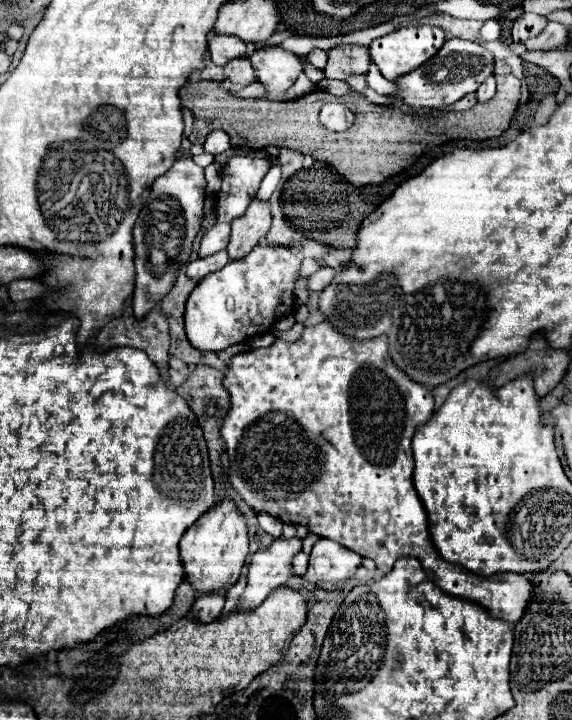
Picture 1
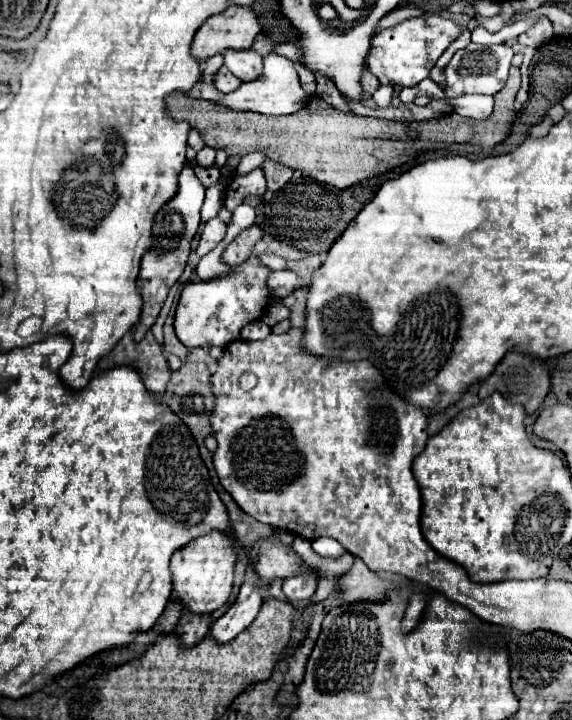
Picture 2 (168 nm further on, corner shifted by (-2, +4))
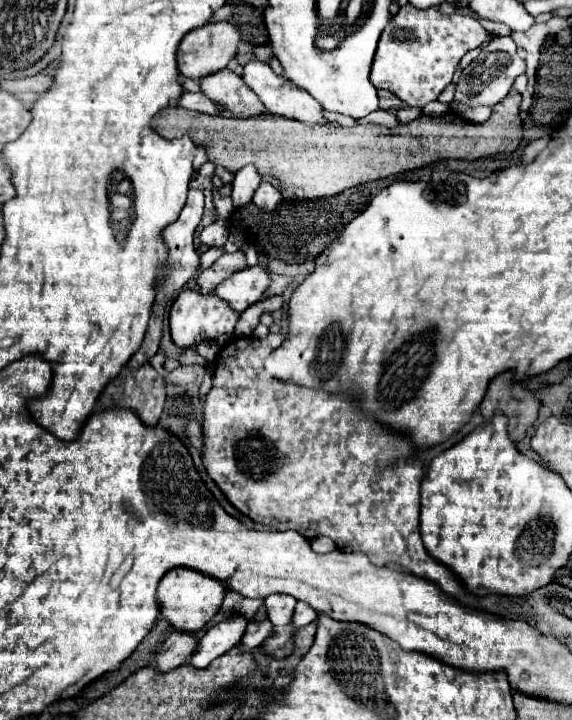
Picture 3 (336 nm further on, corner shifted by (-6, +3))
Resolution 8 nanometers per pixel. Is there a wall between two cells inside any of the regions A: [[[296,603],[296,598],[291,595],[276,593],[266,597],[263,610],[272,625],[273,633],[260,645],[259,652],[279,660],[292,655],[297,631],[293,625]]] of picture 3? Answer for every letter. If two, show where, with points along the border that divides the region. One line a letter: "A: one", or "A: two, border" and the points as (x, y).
A: one

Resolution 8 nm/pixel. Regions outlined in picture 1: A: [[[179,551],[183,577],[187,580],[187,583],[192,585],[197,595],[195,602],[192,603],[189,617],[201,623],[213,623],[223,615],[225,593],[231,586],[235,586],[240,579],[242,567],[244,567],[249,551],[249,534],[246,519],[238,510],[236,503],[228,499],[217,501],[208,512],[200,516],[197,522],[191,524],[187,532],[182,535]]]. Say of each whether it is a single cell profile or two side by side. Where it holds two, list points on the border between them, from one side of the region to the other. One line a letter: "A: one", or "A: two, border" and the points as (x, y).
A: two, border (197, 595), (208, 592), (224, 595)

